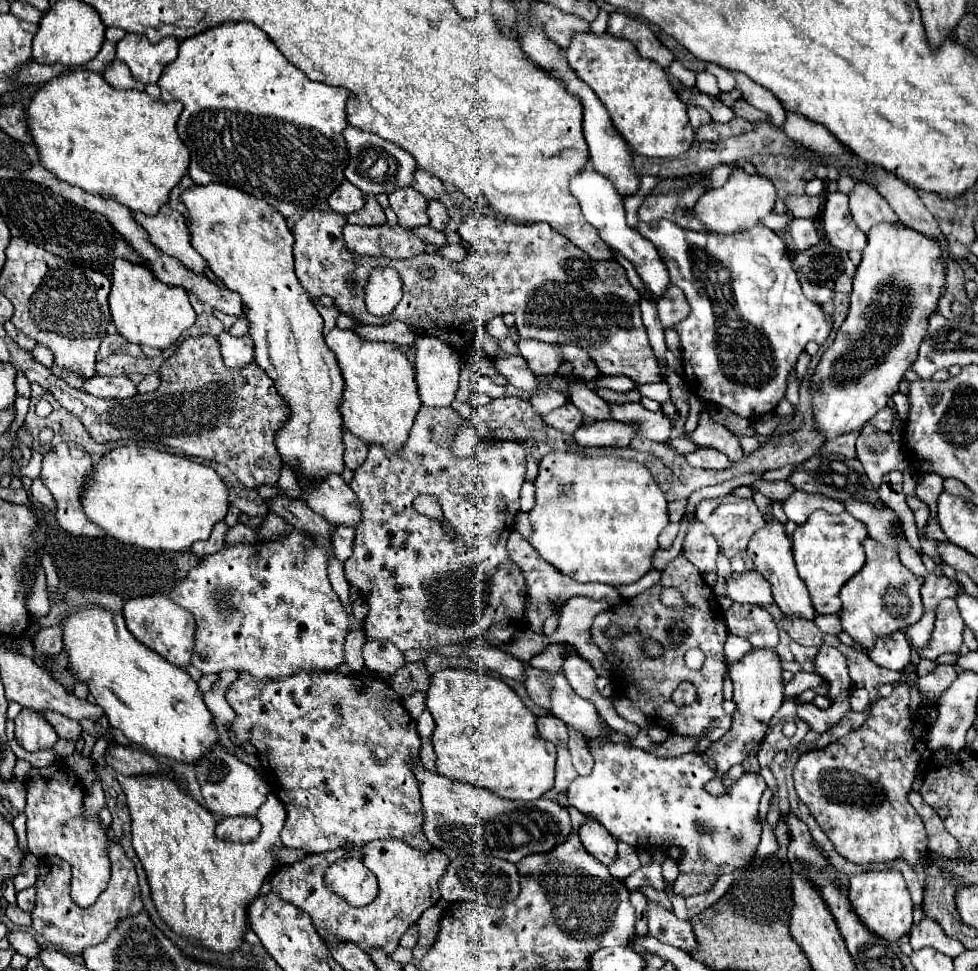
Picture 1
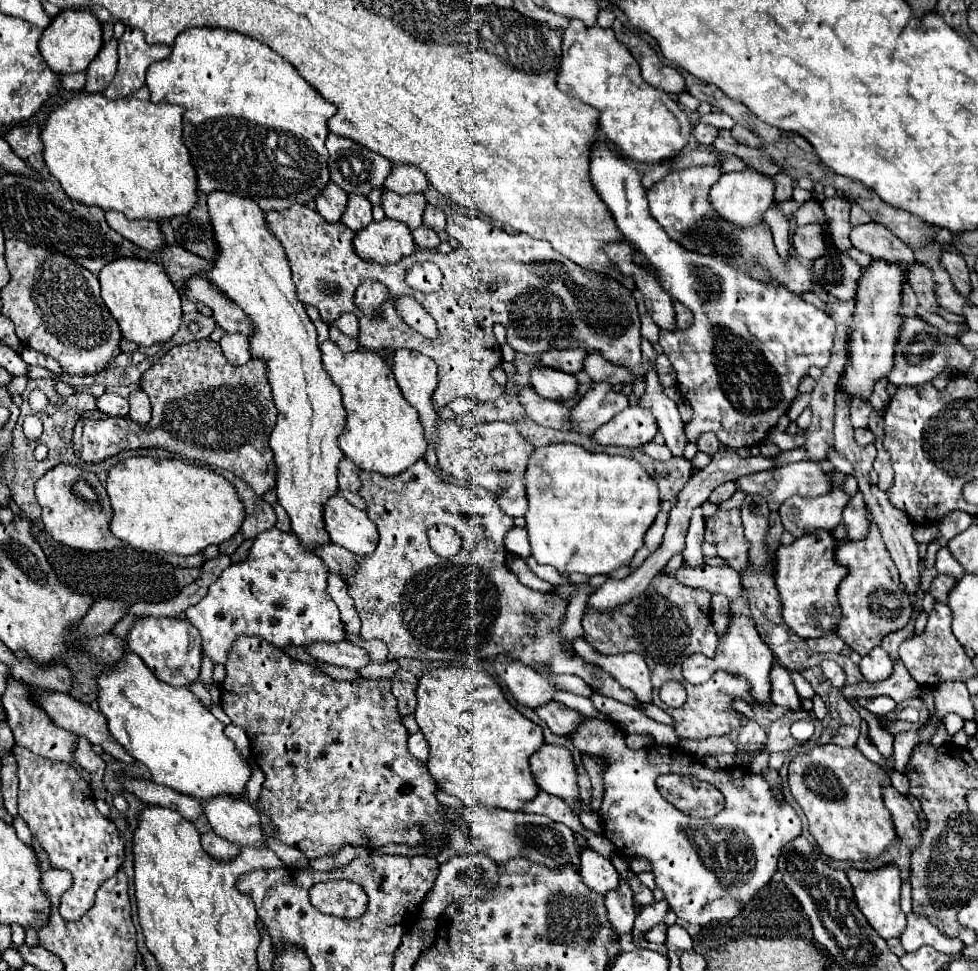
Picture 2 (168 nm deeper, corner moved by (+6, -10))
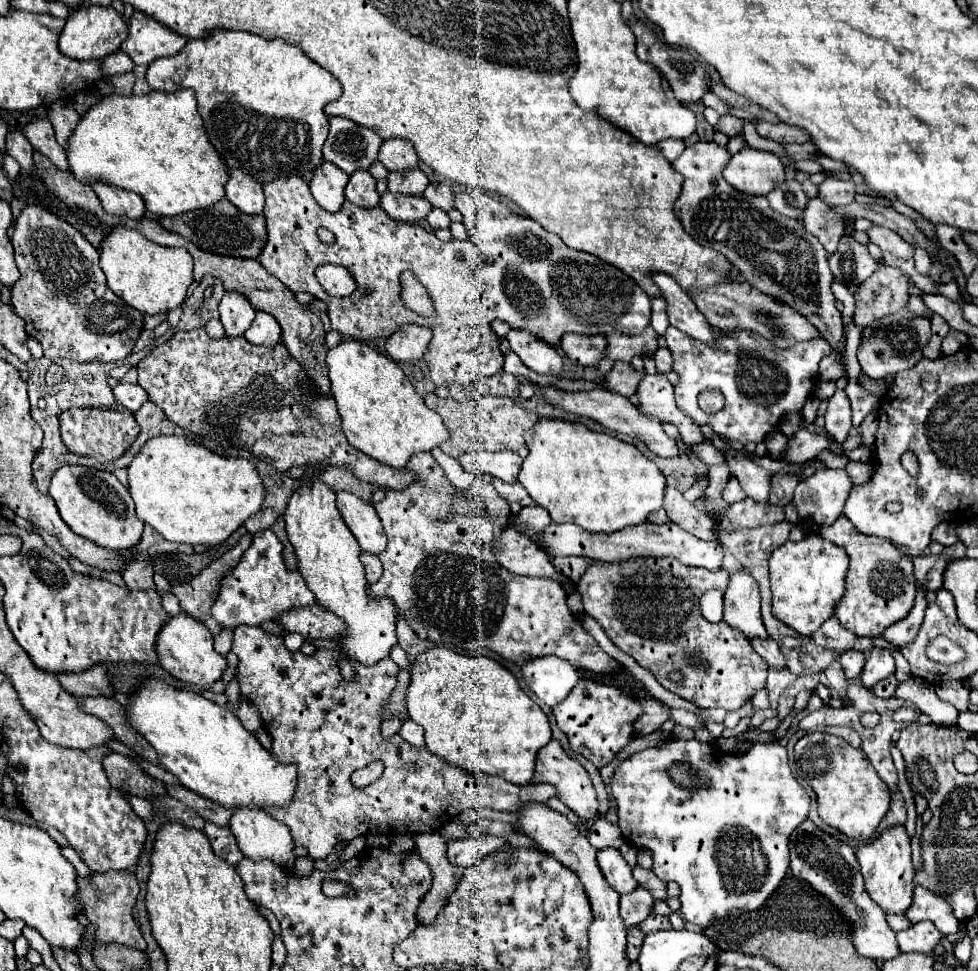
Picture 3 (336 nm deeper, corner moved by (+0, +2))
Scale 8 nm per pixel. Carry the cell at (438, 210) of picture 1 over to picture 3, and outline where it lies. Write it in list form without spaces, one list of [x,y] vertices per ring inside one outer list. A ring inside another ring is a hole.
[[[430,183],[424,191],[424,197],[432,203],[432,207],[440,207],[444,211],[454,207],[454,191],[448,183]]]

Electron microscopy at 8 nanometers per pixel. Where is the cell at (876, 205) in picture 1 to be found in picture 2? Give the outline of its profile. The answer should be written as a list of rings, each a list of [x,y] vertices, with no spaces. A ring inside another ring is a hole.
[[[876,221],[852,227],[850,241],[856,249],[876,259],[902,263],[904,267],[908,267],[914,261],[914,251],[904,241],[900,241],[896,235],[892,235],[888,227]]]

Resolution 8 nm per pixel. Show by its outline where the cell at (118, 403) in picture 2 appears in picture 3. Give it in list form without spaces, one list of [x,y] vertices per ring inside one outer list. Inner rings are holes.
[[[120,383],[114,389],[114,395],[116,395],[116,401],[126,409],[130,409],[132,413],[138,411],[146,401],[146,391],[140,385],[130,385],[130,383]]]

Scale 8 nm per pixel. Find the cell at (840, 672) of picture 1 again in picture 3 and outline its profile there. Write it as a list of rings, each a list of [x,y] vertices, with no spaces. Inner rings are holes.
[[[850,649],[850,651],[846,651],[844,655],[840,655],[838,661],[842,663],[842,669],[844,669],[846,677],[854,679],[854,677],[858,677],[858,675],[862,673],[862,667],[864,667],[864,661],[866,661],[866,655],[860,653],[860,651]]]

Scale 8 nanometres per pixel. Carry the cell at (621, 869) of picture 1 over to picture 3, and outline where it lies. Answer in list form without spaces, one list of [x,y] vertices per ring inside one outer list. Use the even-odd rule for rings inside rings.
[[[636,887],[632,893],[626,893],[620,897],[620,917],[626,925],[626,929],[632,929],[634,925],[642,923],[652,909],[652,895],[644,887]]]

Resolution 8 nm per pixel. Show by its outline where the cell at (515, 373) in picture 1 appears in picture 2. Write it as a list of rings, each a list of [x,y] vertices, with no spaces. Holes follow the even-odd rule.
[[[530,385],[518,391],[518,399],[520,399],[520,405],[526,409],[528,417],[538,425],[568,431],[570,409],[566,405],[540,397]]]

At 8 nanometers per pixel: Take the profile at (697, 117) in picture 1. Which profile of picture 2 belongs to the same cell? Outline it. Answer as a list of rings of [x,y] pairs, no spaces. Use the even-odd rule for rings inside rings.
[[[696,125],[694,127],[694,137],[696,137],[696,141],[698,143],[702,143],[702,145],[712,145],[714,143],[714,137],[716,137],[716,127],[712,127],[712,125]]]

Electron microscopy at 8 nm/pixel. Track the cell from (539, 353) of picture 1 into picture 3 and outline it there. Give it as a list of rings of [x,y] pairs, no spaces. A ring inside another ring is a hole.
[[[568,333],[562,337],[560,347],[570,357],[572,363],[584,367],[596,367],[598,361],[604,357],[606,351],[606,337],[604,335],[574,335]]]

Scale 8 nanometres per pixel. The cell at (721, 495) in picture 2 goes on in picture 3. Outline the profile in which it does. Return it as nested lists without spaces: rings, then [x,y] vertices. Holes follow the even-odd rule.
[[[730,479],[728,481],[728,485],[726,485],[726,489],[724,489],[724,501],[726,503],[738,503],[738,501],[742,501],[742,499],[746,499],[746,493],[742,493],[742,487],[740,487],[740,483],[738,483],[738,479]]]

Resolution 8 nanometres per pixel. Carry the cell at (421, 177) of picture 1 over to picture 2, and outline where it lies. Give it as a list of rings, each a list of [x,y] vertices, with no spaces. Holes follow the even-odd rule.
[[[396,165],[392,167],[390,177],[384,183],[384,189],[394,191],[398,195],[408,193],[426,193],[428,177],[414,165]]]

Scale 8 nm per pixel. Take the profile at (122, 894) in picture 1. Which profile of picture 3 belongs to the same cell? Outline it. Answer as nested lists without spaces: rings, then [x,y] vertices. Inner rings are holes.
[[[132,871],[94,873],[90,881],[78,877],[78,887],[80,887],[80,897],[84,901],[84,915],[90,919],[90,923],[98,925],[98,929],[96,929],[98,941],[122,943],[122,945],[130,945],[138,951],[146,949],[146,941],[142,939],[138,925],[132,917],[132,907],[136,903],[136,895],[138,895],[138,883],[136,883],[136,877]],[[96,889],[100,893],[96,893]]]

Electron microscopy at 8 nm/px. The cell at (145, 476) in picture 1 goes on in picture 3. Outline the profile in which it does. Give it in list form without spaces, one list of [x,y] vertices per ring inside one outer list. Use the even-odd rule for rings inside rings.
[[[178,435],[146,441],[128,467],[128,479],[138,519],[152,525],[164,539],[188,545],[226,541],[248,517],[258,513],[266,499],[254,463],[242,457],[222,457]]]

